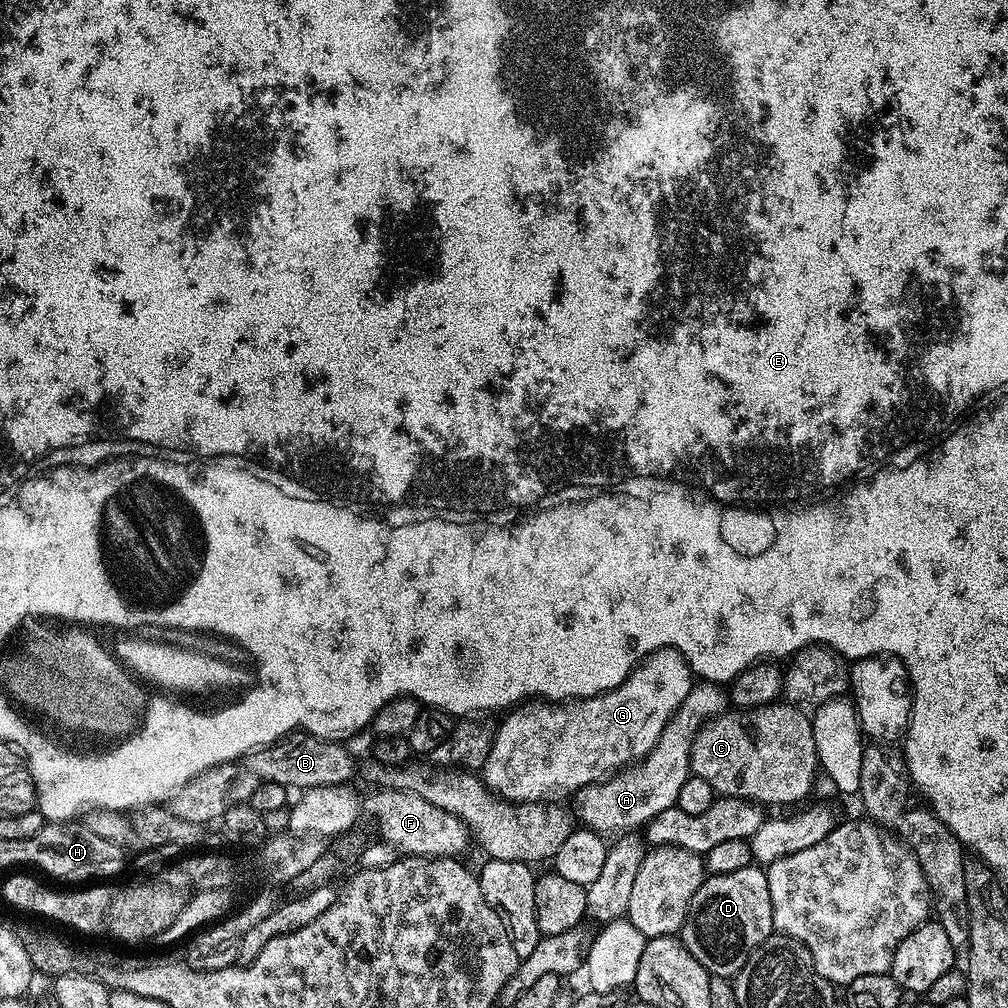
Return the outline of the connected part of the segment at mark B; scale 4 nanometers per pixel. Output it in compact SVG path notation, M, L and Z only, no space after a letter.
M289 734L275 744L258 748L247 757L246 763L255 774L257 781L278 782L290 790L317 788L320 785L330 786L344 784L354 776L352 756L343 743L334 740L322 740L319 736L307 734Z

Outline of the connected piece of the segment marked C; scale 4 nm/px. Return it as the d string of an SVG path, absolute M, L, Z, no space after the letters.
M773 702L761 708L729 710L708 721L694 738L691 775L706 778L720 796L740 796L744 800L755 800L761 806L798 803L811 788L813 790L818 776L814 730L809 713L804 712L807 711L803 707L791 702Z

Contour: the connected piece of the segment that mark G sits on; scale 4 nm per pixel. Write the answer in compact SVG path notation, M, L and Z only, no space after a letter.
M659 648L657 652L650 653L637 664L636 669L625 678L623 684L618 685L614 690L603 692L597 696L585 696L583 698L566 699L563 702L524 702L519 706L513 707L507 713L508 716L500 724L500 729L495 729L492 737L492 749L489 756L485 759L482 769L482 779L489 788L497 795L504 797L506 800L515 800L517 802L544 802L555 792L572 792L579 793L580 789L589 786L595 786L605 778L612 775L613 772L627 767L629 764L635 764L638 760L643 760L648 751L656 745L658 738L662 734L662 730L666 726L666 722L678 710L678 706L682 706L682 698L686 698L686 694L690 694L694 683L694 673L692 668L686 662L686 658L677 648Z

